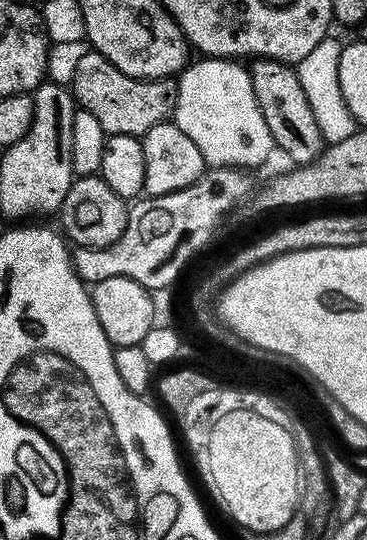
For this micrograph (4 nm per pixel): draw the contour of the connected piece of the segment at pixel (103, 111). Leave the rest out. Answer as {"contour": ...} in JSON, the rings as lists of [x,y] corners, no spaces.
{"contour":[[[96,51],[83,55],[78,69],[75,70],[71,92],[73,100],[80,108],[95,115],[95,120],[107,135],[142,138],[147,131],[151,131],[151,127],[170,120],[173,109],[177,106],[177,82],[174,78],[160,77],[154,81],[144,81],[131,75],[123,75],[123,71],[115,67],[115,63]]]}

